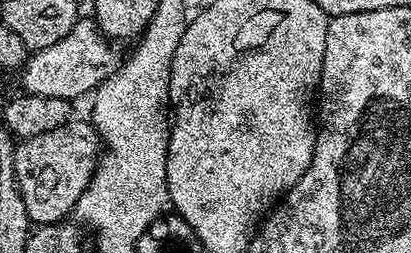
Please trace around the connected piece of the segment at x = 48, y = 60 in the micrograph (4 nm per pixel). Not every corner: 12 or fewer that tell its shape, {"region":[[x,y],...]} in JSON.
{"region":[[90,17],[34,51],[21,71],[33,96],[76,100],[121,65]]}

